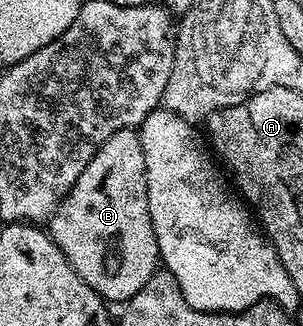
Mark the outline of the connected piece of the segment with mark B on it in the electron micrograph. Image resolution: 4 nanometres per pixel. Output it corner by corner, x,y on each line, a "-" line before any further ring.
136,129
115,132
91,156
87,168
79,172
79,180
67,192
67,196
57,205
52,218
48,219
49,235
59,244
67,256
71,268
106,303
124,304
129,301
151,276
159,269
161,253
155,240
155,228
151,224
151,212
147,208
147,168
143,164
143,144

